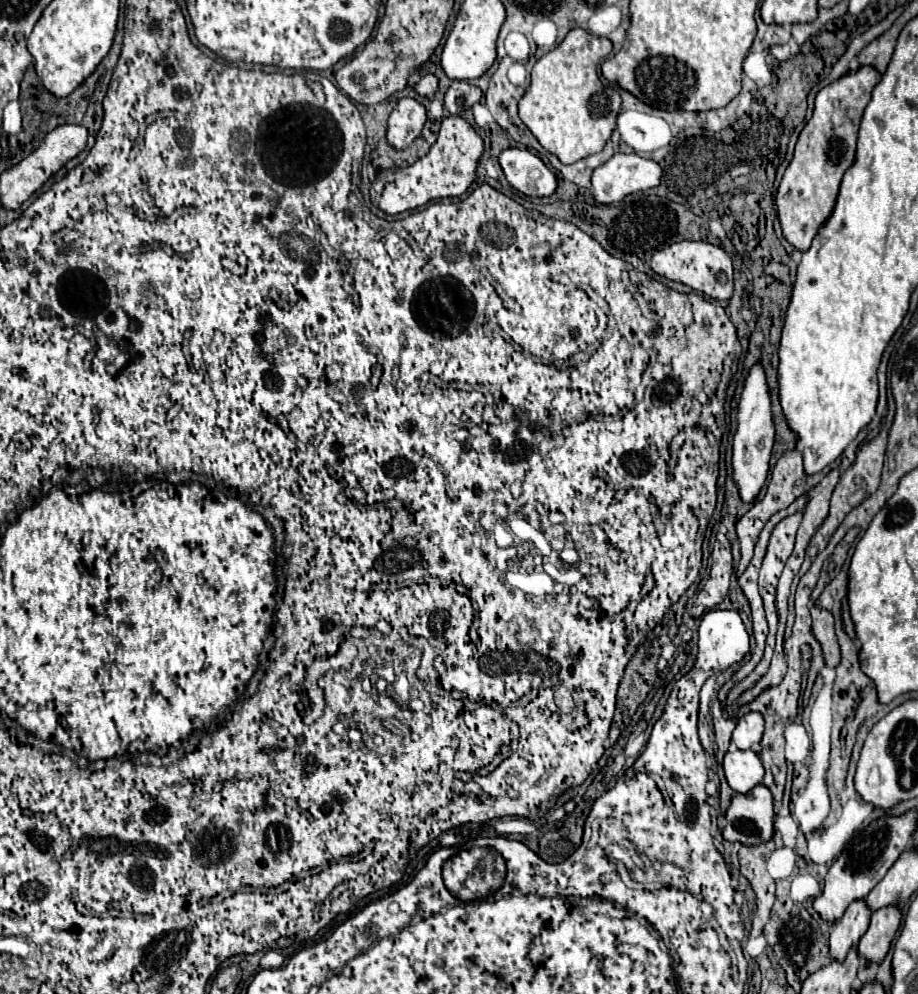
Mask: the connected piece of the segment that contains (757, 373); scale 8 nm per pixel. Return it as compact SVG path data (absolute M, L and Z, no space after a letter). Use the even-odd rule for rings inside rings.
M756 363L746 379L744 391L740 395L738 405L738 429L732 441L732 469L734 469L734 481L738 485L740 497L744 501L754 501L760 487L764 485L768 477L770 467L770 453L774 445L774 421L772 421L772 403L770 403L770 389L766 381L766 373L762 363Z

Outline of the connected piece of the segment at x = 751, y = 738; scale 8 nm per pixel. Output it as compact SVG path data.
M750 711L738 721L732 733L732 743L738 749L750 749L752 745L760 743L762 731L764 731L764 717L758 711Z

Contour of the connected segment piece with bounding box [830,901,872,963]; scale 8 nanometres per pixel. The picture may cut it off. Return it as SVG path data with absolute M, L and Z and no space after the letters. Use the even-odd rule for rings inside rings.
M856 901L846 909L844 917L832 925L834 929L830 933L830 959L840 963L844 961L848 951L856 947L862 935L866 933L870 915L872 913L870 909L866 909L864 901Z

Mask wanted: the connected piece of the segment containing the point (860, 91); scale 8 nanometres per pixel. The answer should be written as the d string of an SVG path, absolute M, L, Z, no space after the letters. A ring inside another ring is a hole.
M866 65L854 73L842 75L838 81L820 89L816 95L814 115L798 137L794 157L782 177L776 195L782 233L800 251L806 251L810 247L820 223L832 213L842 175L854 161L856 133L862 121L862 113L870 103L874 85L880 79L882 73Z

